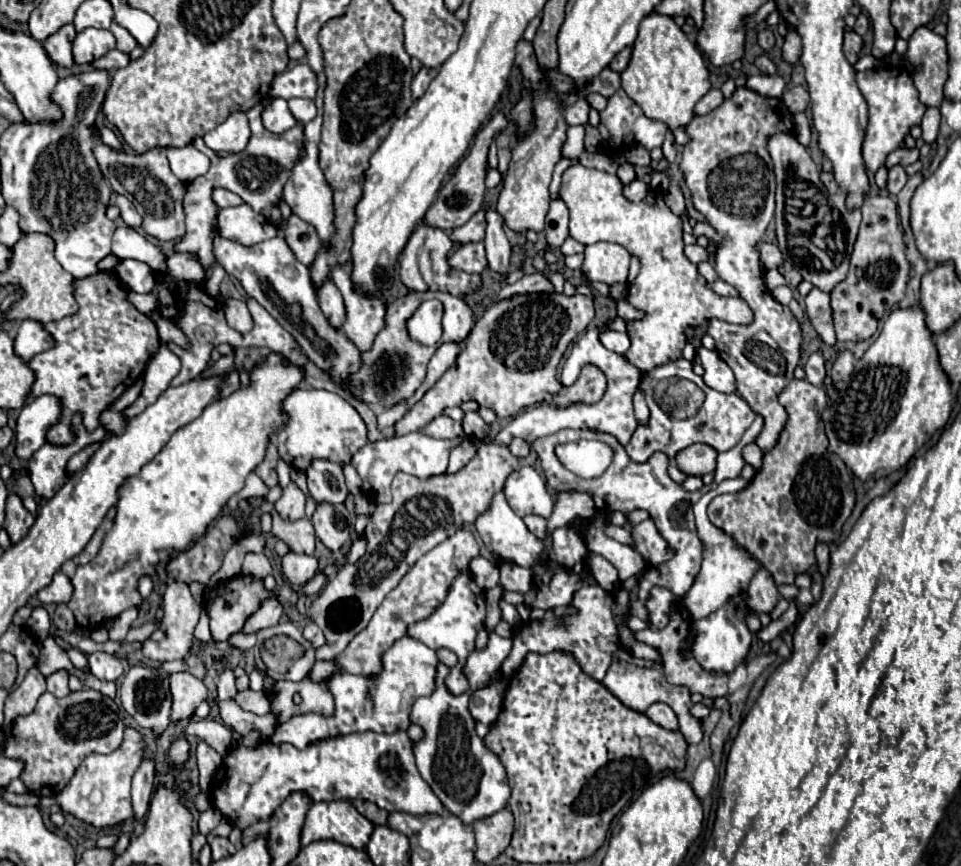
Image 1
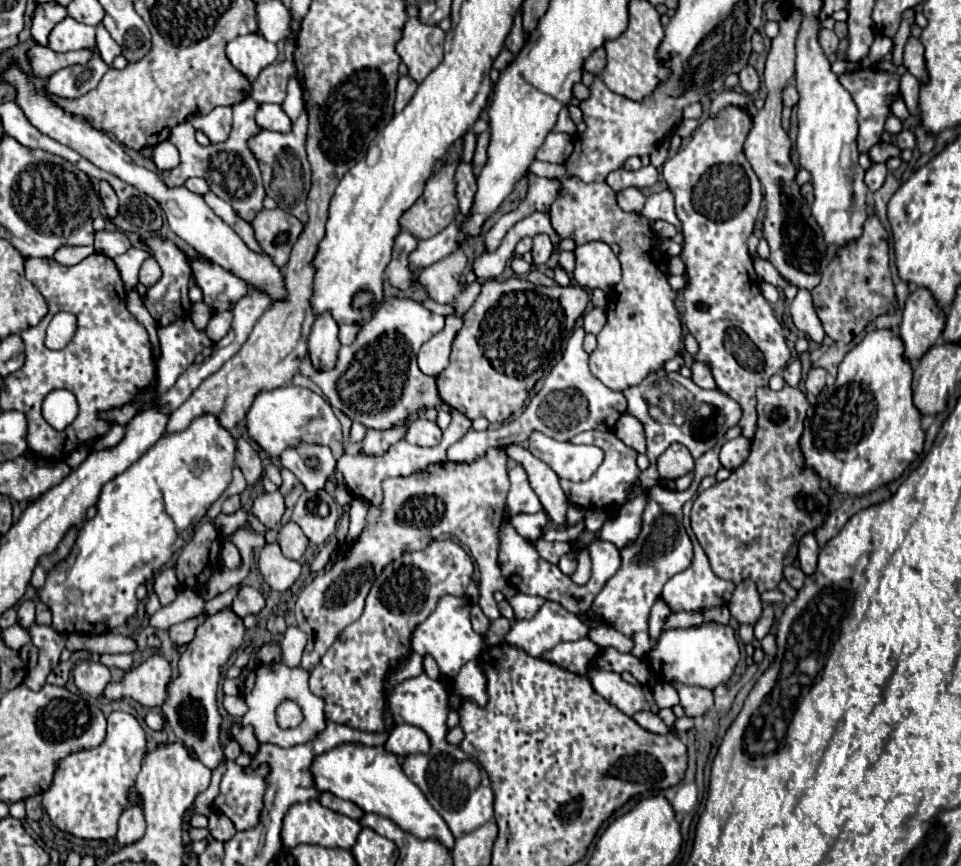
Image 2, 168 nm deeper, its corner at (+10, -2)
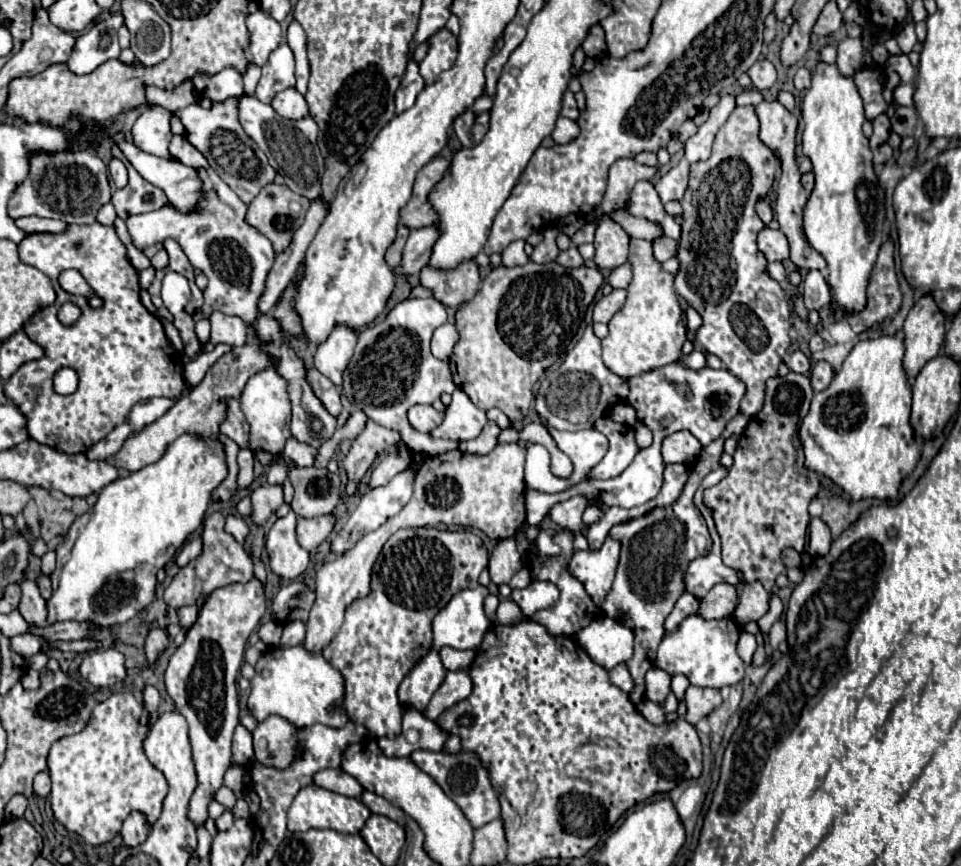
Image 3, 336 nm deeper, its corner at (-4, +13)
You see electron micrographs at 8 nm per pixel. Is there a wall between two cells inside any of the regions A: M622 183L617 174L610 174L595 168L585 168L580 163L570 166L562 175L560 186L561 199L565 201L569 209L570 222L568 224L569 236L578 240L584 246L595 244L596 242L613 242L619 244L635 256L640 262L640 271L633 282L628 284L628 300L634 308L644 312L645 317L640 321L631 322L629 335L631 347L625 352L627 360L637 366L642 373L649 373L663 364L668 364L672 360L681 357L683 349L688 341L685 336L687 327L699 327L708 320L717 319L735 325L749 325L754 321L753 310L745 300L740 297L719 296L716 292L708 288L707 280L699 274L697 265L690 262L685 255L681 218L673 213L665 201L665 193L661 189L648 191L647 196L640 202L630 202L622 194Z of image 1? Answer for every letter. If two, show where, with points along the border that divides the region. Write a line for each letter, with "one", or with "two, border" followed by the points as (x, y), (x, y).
A: one

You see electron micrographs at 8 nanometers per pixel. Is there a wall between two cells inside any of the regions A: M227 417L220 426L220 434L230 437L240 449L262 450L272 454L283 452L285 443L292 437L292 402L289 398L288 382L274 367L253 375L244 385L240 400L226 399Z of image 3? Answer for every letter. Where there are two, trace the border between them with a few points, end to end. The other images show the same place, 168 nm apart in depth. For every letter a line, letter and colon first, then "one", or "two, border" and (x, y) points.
A: two, border (240, 400), (239, 407), (242, 410), (243, 418), (248, 428), (247, 443), (249, 448)

